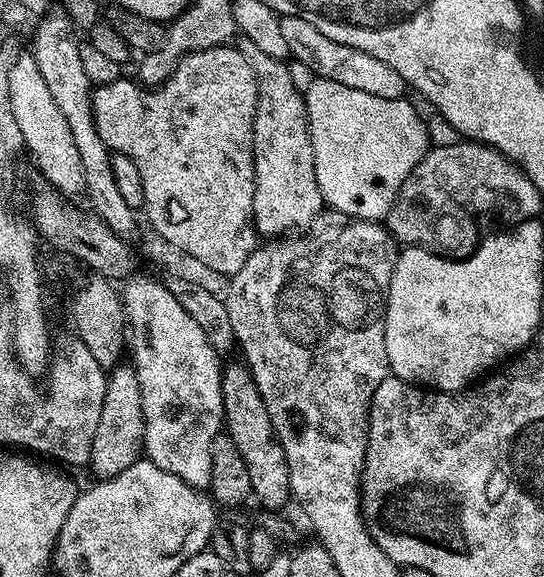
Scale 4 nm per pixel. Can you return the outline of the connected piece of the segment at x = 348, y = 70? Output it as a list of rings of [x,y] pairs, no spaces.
[[[282,16],[279,20],[281,33],[285,36],[285,45],[291,50],[290,58],[304,63],[309,70],[320,79],[337,81],[341,85],[349,85],[349,89],[361,89],[361,93],[373,93],[373,97],[401,99],[408,94],[409,88],[405,77],[397,73],[385,61],[377,61],[377,57],[369,57],[369,53],[361,53],[361,49],[353,49],[349,45],[341,45],[341,41],[333,41],[317,29],[317,25],[309,25],[301,17]]]

